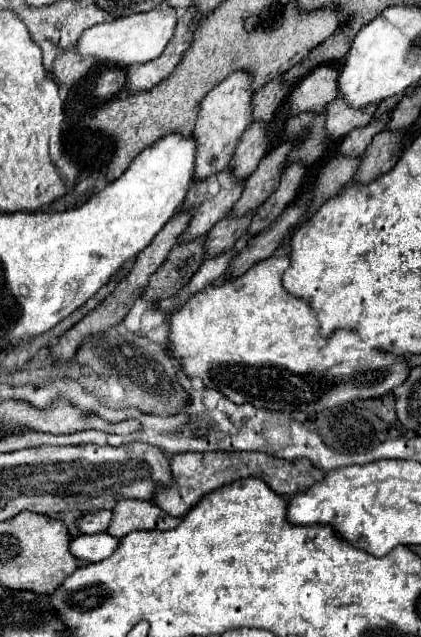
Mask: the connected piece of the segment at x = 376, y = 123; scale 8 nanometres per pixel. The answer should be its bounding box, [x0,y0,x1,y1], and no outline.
[338,116,386,156]

